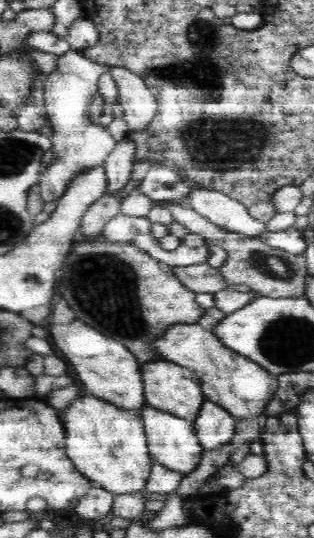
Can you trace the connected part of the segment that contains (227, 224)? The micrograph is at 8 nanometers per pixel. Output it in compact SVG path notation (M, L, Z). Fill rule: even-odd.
M200 187L190 190L183 202L164 200L163 203L192 208L226 231L243 233L247 236L266 232L266 226L254 219L239 201L216 190Z

